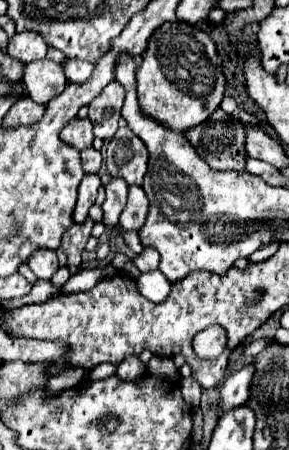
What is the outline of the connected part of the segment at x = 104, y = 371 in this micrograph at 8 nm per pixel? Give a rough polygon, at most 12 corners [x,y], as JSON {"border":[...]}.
{"border":[[100,364],[88,372],[90,380],[104,380],[114,374],[112,364]]}

